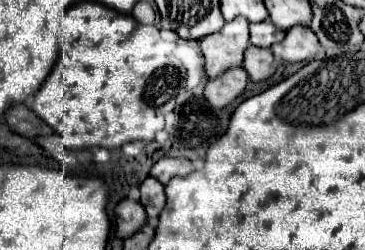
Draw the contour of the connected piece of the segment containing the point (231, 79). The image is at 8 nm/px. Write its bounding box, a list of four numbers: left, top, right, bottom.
[205,67,247,107]

